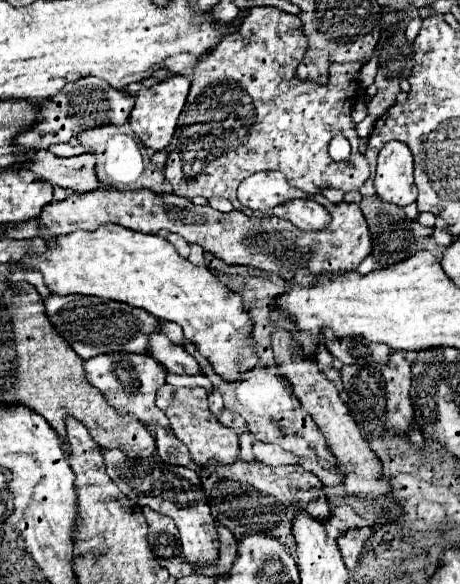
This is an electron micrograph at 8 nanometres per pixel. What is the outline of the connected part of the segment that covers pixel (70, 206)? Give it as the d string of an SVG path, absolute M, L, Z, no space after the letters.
M141 188L141 192L121 190L93 190L75 192L63 202L51 202L35 218L43 228L41 238L51 240L75 230L97 230L103 224L119 224L129 230L157 234L161 228L183 236L189 244L199 244L205 252L221 258L227 264L243 264L277 274L283 280L293 280L301 286L313 284L319 276L337 276L341 272L357 270L361 260L371 252L371 234L357 204L329 202L321 194L307 194L309 200L319 202L329 214L331 222L321 232L301 232L283 218L249 218L243 212L217 212L211 206L195 206L191 200L175 196L173 192L157 194Z

